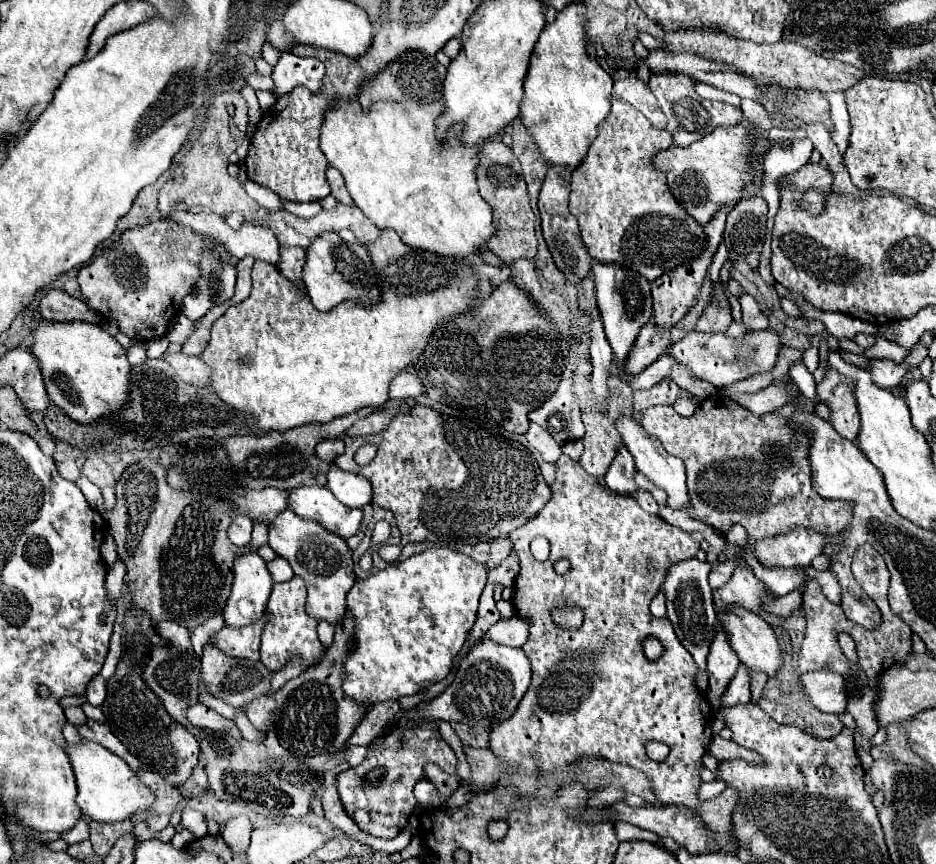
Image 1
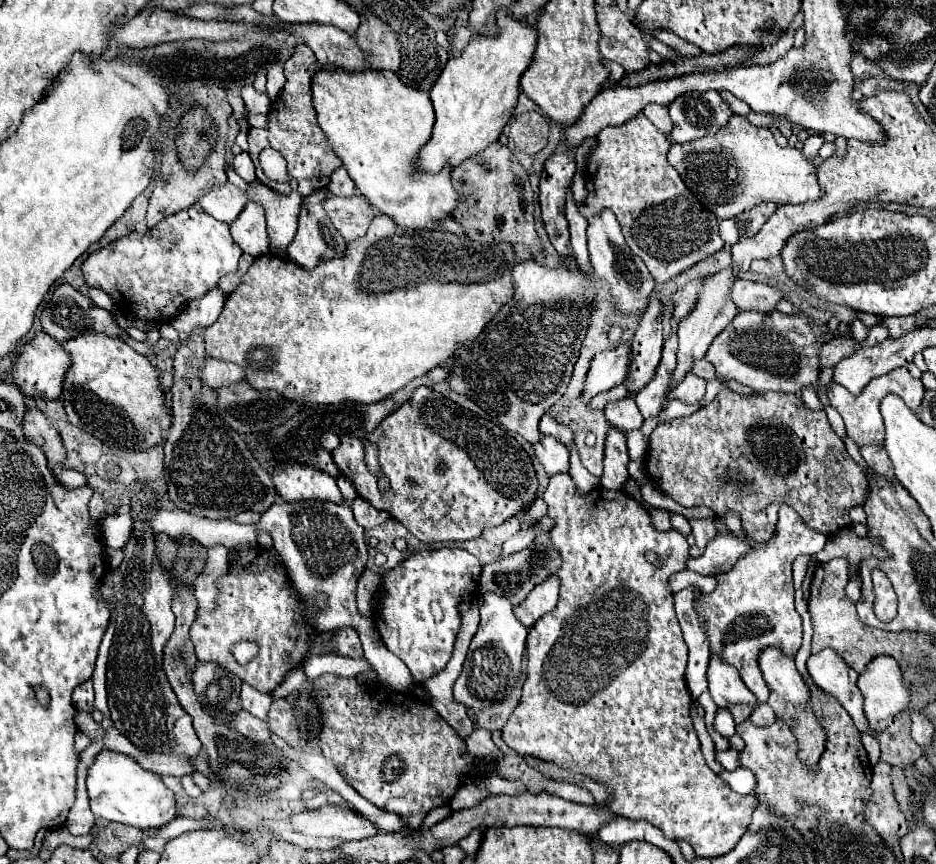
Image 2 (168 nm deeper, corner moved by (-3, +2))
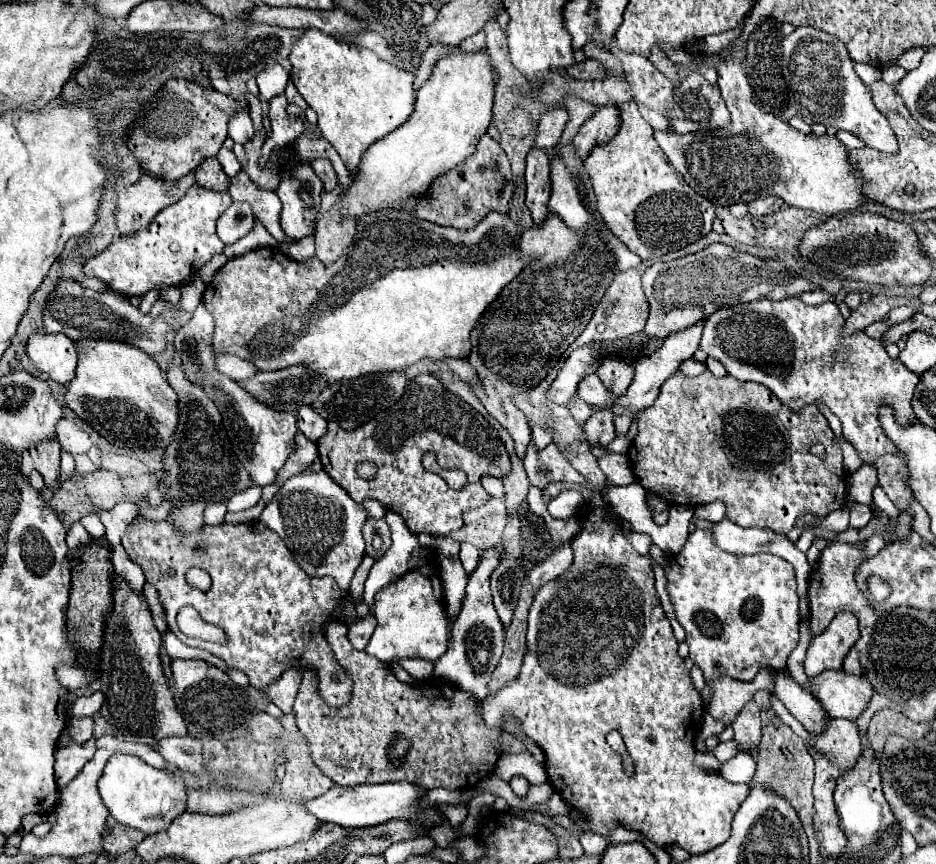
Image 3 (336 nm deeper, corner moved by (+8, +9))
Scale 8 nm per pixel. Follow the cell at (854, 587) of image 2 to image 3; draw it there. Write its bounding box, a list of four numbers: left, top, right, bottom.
[862,536,884,556]

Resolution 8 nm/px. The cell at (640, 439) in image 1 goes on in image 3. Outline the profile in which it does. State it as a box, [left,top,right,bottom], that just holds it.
[576,374,616,408]

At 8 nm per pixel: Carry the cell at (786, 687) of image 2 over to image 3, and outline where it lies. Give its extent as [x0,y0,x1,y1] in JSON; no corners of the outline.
[774,672,826,734]

